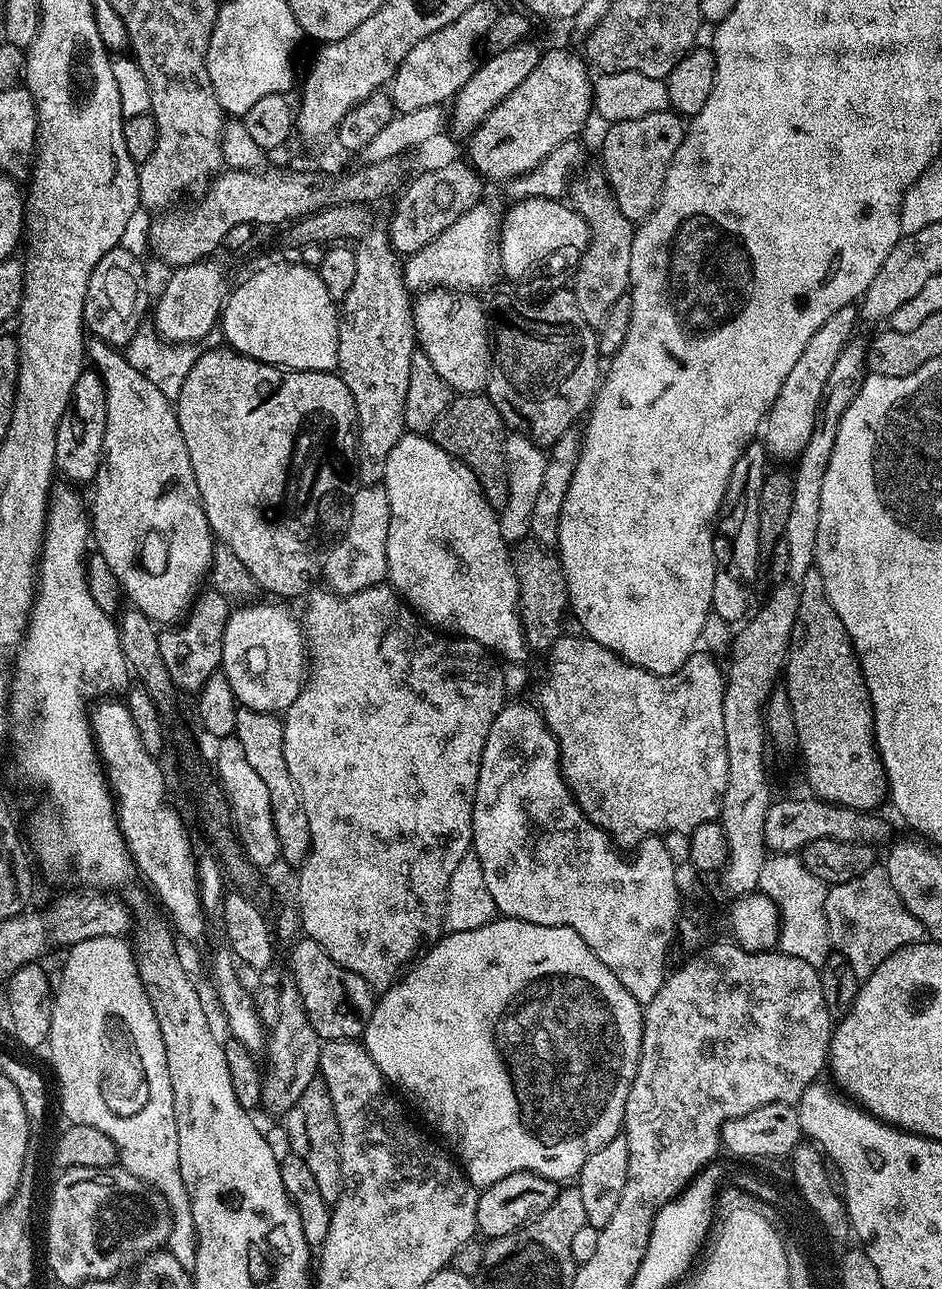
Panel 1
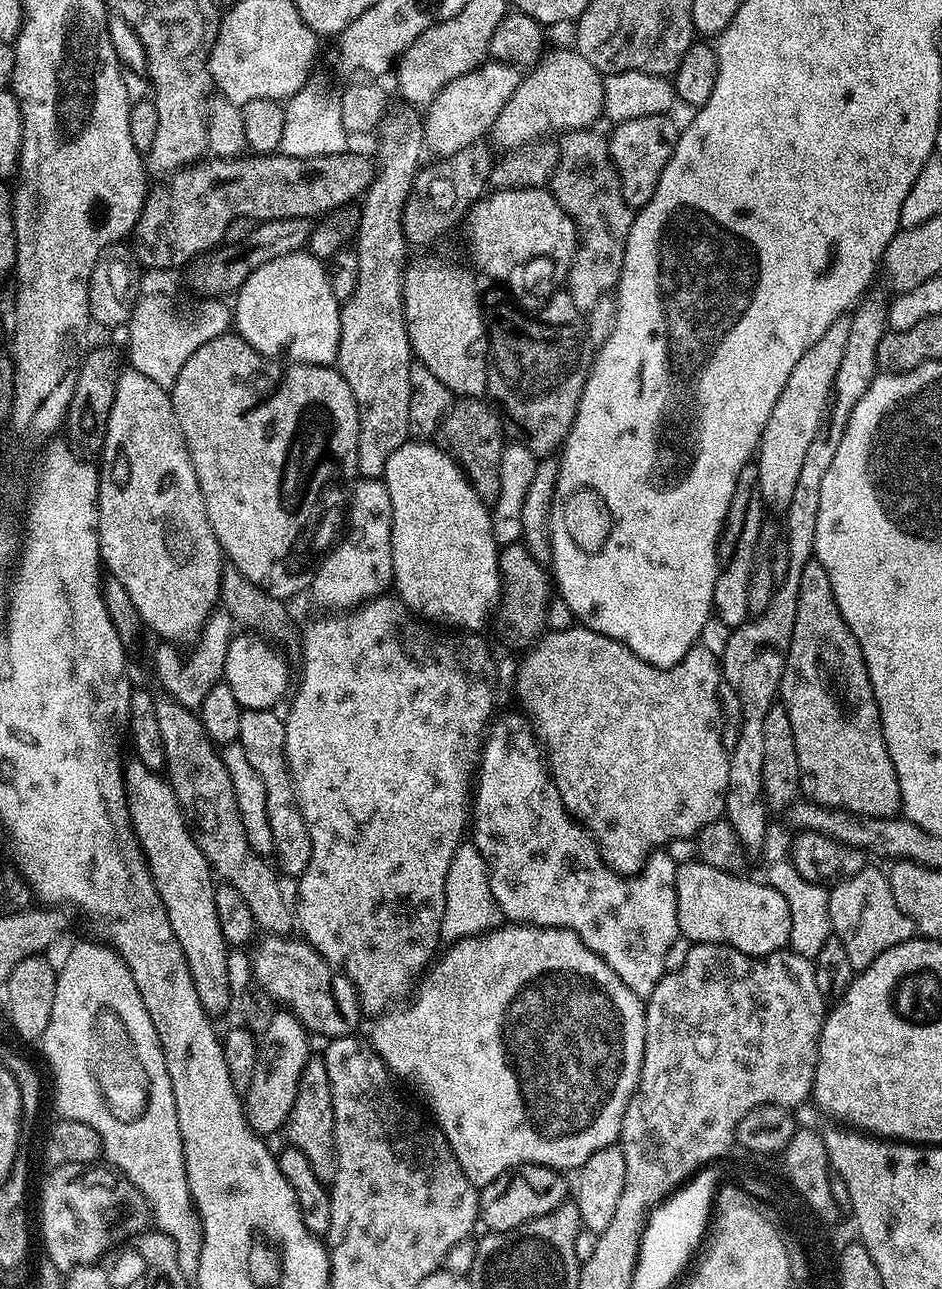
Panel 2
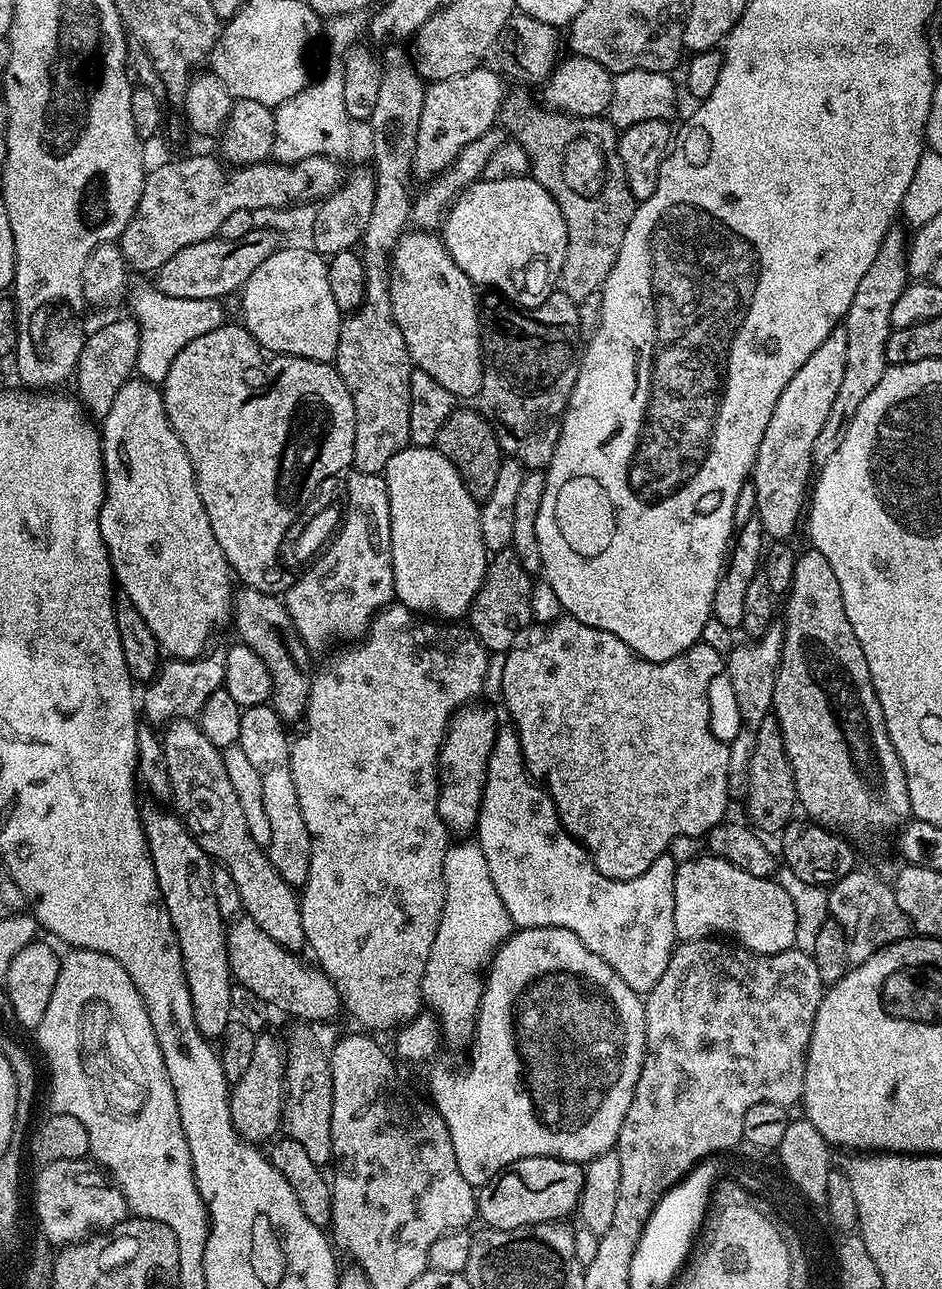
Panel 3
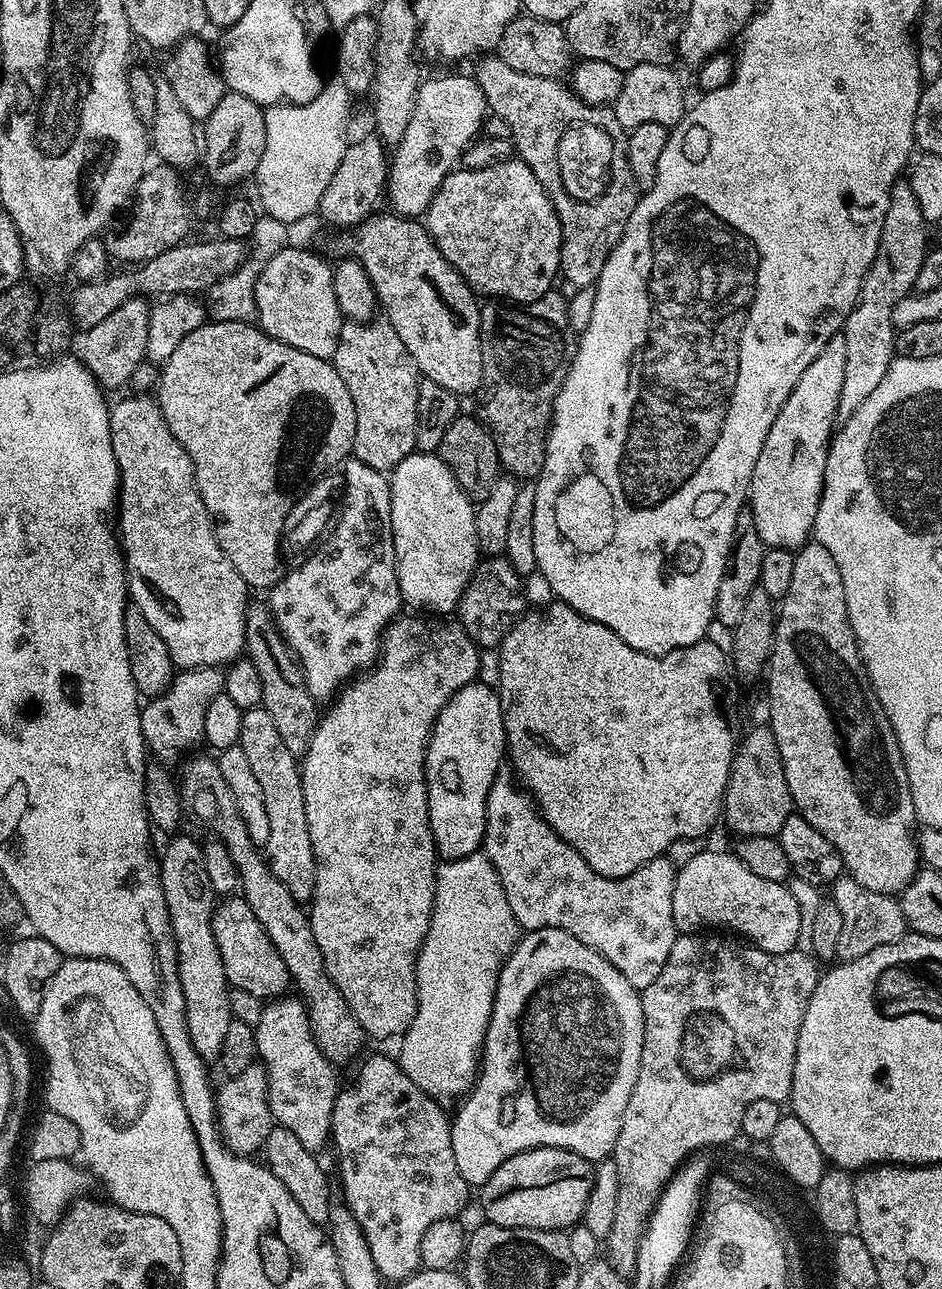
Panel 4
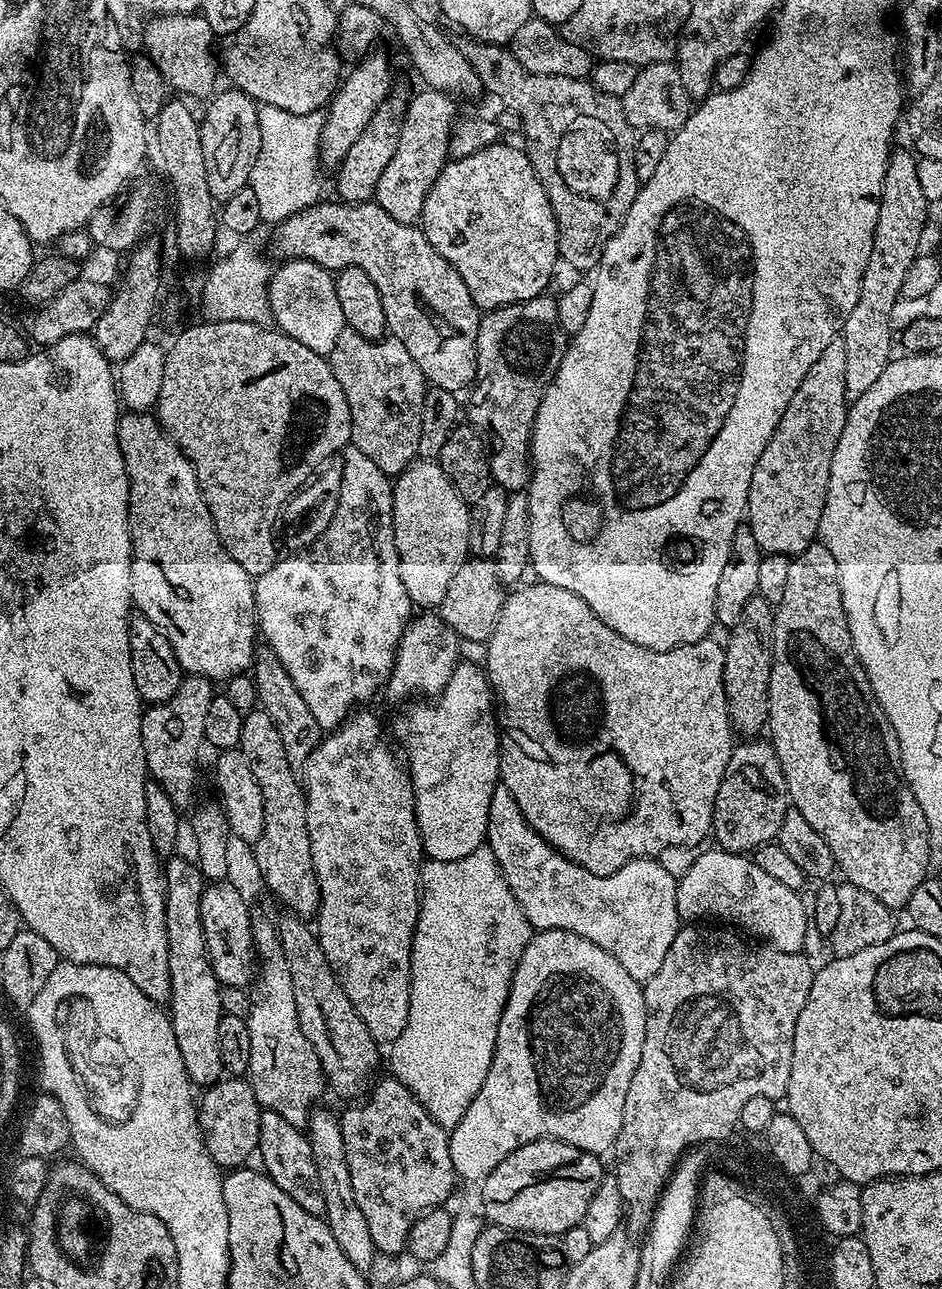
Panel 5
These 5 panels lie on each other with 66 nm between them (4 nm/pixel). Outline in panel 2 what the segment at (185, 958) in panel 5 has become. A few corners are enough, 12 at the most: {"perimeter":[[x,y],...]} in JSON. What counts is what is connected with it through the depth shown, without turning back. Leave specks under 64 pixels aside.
{"perimeter":[[124,764],[132,829],[204,1011],[233,1007],[213,869],[171,784]]}

